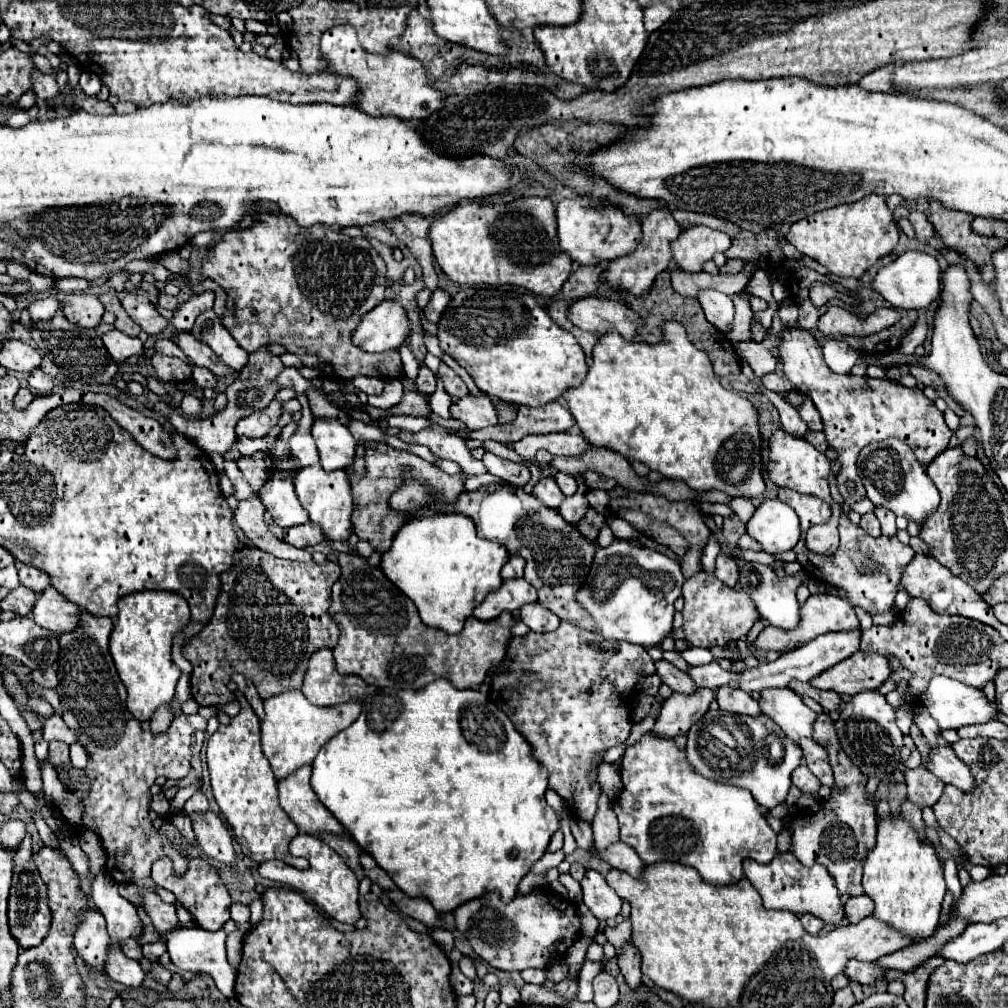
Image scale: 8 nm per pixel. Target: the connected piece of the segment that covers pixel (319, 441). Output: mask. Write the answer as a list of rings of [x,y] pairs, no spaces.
[[[332,419],[314,421],[312,437],[320,453],[320,465],[326,473],[336,471],[336,469],[346,469],[354,463],[356,441],[350,435],[348,427]]]

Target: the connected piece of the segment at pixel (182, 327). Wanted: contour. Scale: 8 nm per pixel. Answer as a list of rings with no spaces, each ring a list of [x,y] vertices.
[[[204,291],[200,295],[192,295],[188,301],[184,301],[172,317],[172,323],[176,327],[174,333],[178,331],[190,331],[190,327],[194,325],[194,319],[208,309],[212,309],[214,305],[214,293],[212,291]]]

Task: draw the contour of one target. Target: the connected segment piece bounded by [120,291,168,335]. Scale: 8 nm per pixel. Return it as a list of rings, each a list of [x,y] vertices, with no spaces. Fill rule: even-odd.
[[[128,291],[128,293],[122,295],[120,303],[122,303],[124,311],[126,311],[126,313],[142,327],[142,331],[146,331],[148,335],[158,335],[158,333],[162,333],[162,331],[166,329],[168,321],[166,321],[166,319],[154,309],[154,305],[152,305],[148,299],[144,299],[142,295]]]

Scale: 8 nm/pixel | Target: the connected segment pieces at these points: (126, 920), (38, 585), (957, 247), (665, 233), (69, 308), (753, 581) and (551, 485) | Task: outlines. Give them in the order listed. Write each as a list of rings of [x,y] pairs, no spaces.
[[[104,871],[90,877],[90,899],[106,917],[110,939],[124,941],[130,935],[142,935],[142,921],[136,907],[118,893],[116,881]]]
[[[18,565],[18,569],[20,569],[20,583],[30,587],[32,591],[42,591],[42,587],[50,583],[50,577],[34,565]]]
[[[930,201],[926,217],[934,225],[946,249],[958,251],[966,259],[974,261],[978,265],[978,271],[984,283],[994,281],[994,269],[992,269],[990,255],[1004,247],[1002,239],[980,237],[978,233],[970,231],[970,221],[974,219],[972,215],[944,209],[938,201]]]
[[[650,211],[650,215],[646,215],[642,219],[642,241],[638,243],[638,247],[620,259],[614,259],[608,263],[606,267],[606,285],[614,291],[630,291],[634,295],[644,295],[646,291],[650,291],[654,279],[668,267],[672,253],[670,253],[670,243],[680,235],[680,227],[678,223],[672,219],[670,211]]]
[[[72,293],[64,297],[62,311],[68,321],[80,327],[96,327],[100,323],[104,307],[92,293]]]
[[[742,563],[740,565],[740,579],[738,579],[738,587],[742,591],[746,591],[760,615],[760,619],[766,625],[774,625],[778,629],[784,631],[792,631],[794,627],[800,625],[800,603],[796,599],[796,589],[798,585],[802,585],[806,581],[804,573],[796,573],[796,575],[786,575],[786,577],[778,577],[774,573],[772,567],[762,565],[762,563]]]
[[[546,477],[546,479],[540,479],[536,485],[534,485],[534,491],[532,495],[542,501],[544,505],[552,507],[552,509],[558,509],[562,499],[564,499],[564,493],[560,491],[560,487],[556,485],[554,477]]]

